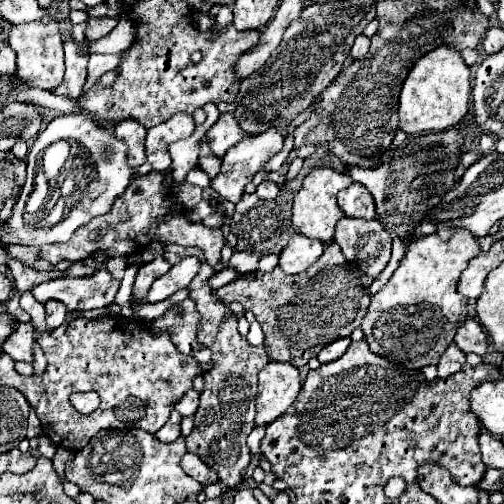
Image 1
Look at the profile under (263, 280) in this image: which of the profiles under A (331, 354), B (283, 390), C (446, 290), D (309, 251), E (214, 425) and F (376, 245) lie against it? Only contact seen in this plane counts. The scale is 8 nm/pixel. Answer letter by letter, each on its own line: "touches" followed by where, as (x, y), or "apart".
A: touches (331, 343)
B: touches (284, 362)
C: touches (365, 312)
D: touches (304, 269)
E: touches (266, 352)
F: touches (350, 263)

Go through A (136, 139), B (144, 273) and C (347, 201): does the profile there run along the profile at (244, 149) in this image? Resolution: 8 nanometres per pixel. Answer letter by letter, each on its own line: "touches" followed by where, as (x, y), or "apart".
A: apart
B: apart
C: apart

